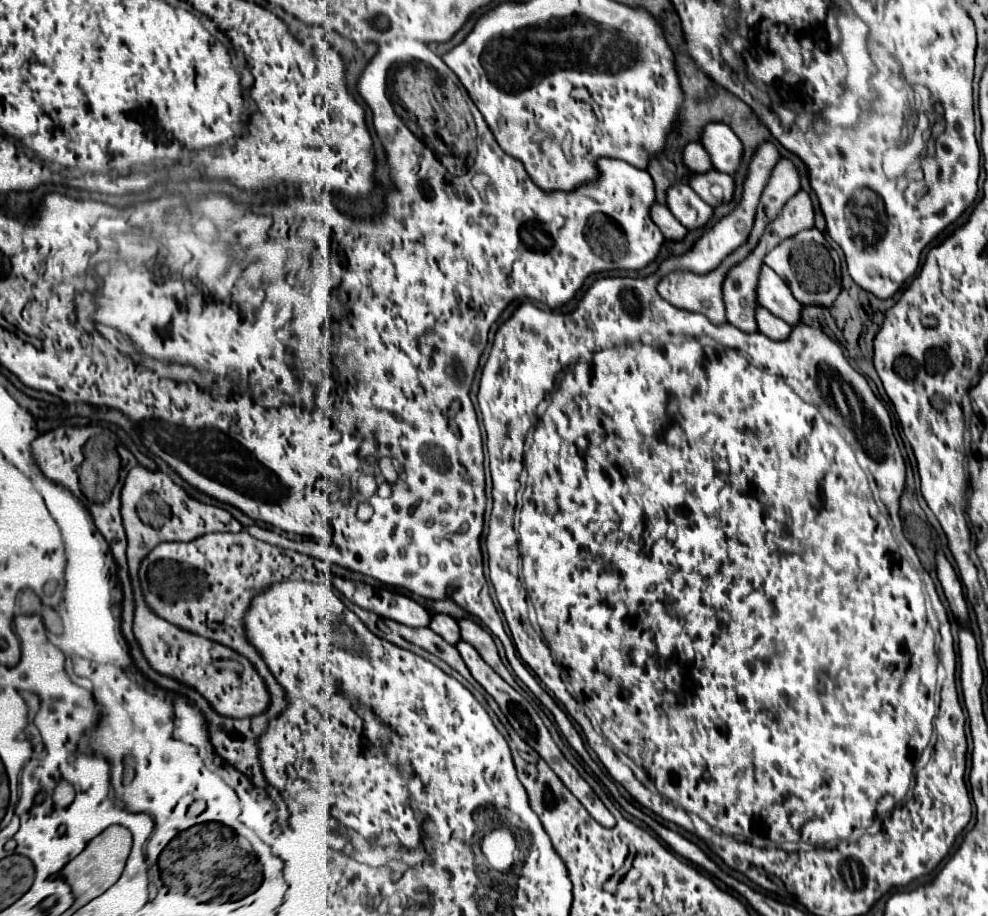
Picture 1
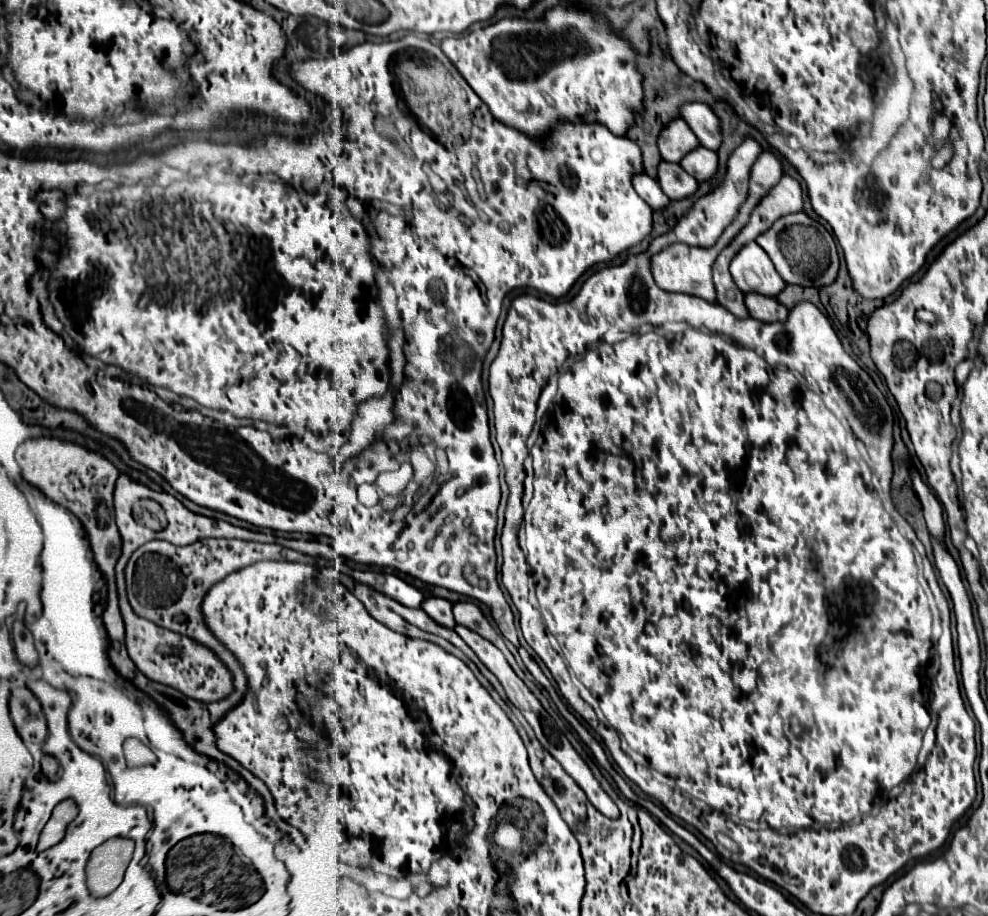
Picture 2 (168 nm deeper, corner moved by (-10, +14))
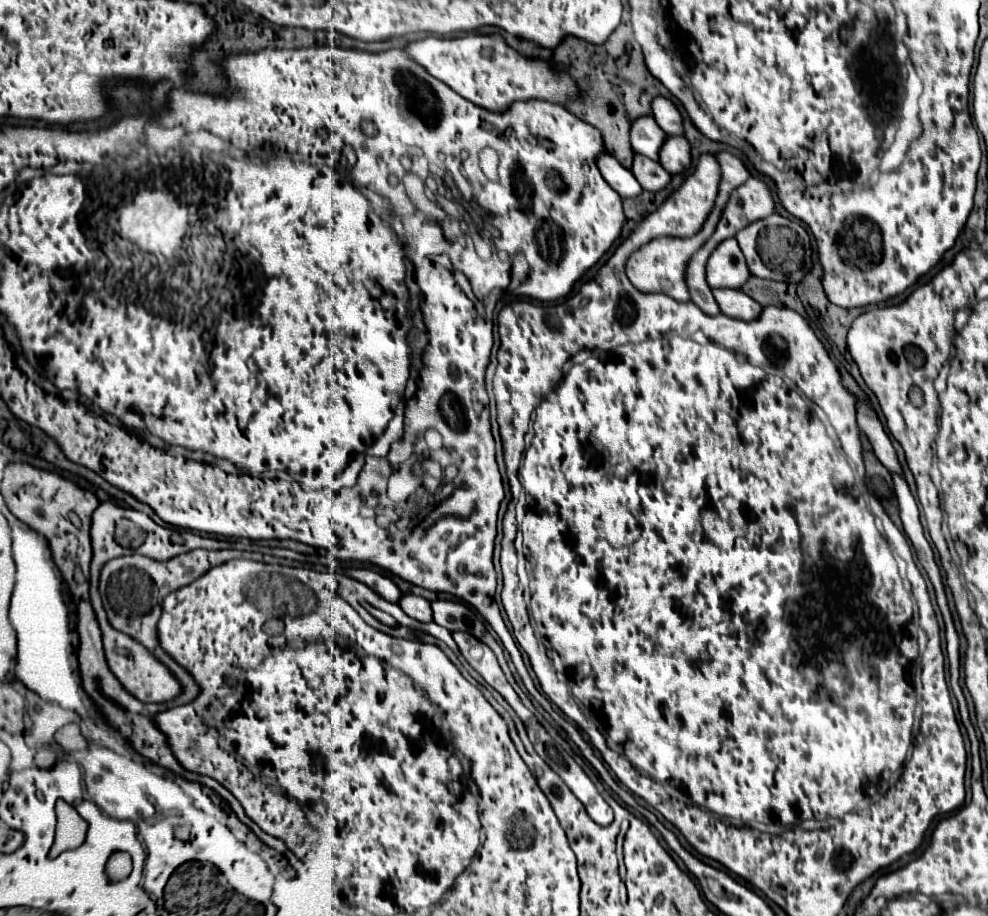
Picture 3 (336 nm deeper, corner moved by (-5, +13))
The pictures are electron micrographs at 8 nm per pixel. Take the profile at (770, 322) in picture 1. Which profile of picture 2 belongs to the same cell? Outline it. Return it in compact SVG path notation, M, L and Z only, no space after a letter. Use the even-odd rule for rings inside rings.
M747 293L745 295L745 305L747 305L749 317L765 321L765 323L785 321L787 313L789 313L779 301L775 301L773 297L761 295L761 293Z

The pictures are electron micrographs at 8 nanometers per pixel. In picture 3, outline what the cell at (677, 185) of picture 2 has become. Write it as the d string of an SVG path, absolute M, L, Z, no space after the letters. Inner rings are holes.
M638 154L638 158L634 158L632 174L640 182L640 186L648 192L660 192L670 184L670 174L660 166L660 162L650 160L642 154Z

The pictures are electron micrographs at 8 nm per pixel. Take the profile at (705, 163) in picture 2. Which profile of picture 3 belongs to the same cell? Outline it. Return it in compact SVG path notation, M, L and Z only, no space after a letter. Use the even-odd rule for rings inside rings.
M668 136L666 144L662 146L662 154L660 154L660 164L670 172L670 174L680 174L684 170L690 168L692 162L692 154L690 154L690 142L682 136L682 138L674 138Z

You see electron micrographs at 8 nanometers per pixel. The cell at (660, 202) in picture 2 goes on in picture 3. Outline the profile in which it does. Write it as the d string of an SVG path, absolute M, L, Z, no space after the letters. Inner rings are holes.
M612 154L598 158L598 166L600 166L606 182L610 182L610 186L614 190L618 190L618 194L622 198L638 198L644 192L642 186L638 184L638 180L634 178L634 174L630 170L626 170Z

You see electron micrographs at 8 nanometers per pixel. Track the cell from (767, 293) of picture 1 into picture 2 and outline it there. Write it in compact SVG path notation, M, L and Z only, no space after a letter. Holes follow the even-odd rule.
M749 241L743 245L743 249L733 257L729 265L731 277L735 285L743 293L757 291L761 295L775 297L775 293L781 293L785 287L785 281L775 271L771 259L755 241Z

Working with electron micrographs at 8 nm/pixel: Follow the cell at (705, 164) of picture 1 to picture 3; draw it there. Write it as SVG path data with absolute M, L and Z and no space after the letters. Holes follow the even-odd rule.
M642 116L634 120L632 142L634 142L634 152L658 160L660 150L666 142L666 132L658 126L658 122L654 122L652 116Z

